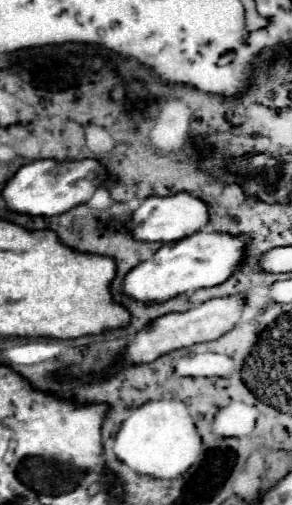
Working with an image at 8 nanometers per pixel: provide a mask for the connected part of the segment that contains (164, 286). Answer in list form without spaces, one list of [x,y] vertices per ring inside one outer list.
[[[204,230],[180,238],[178,242],[168,242],[158,250],[154,262],[142,262],[124,276],[122,292],[138,302],[158,304],[180,294],[192,294],[200,288],[222,284],[238,268],[246,244],[248,244],[246,236],[230,236]]]

